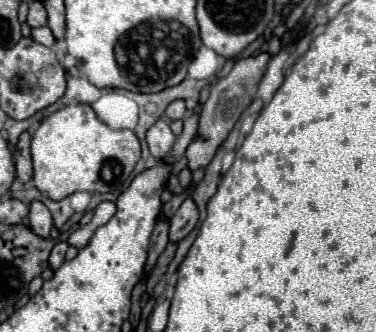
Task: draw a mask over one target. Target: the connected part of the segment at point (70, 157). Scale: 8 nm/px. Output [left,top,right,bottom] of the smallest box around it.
[30,104,140,200]

